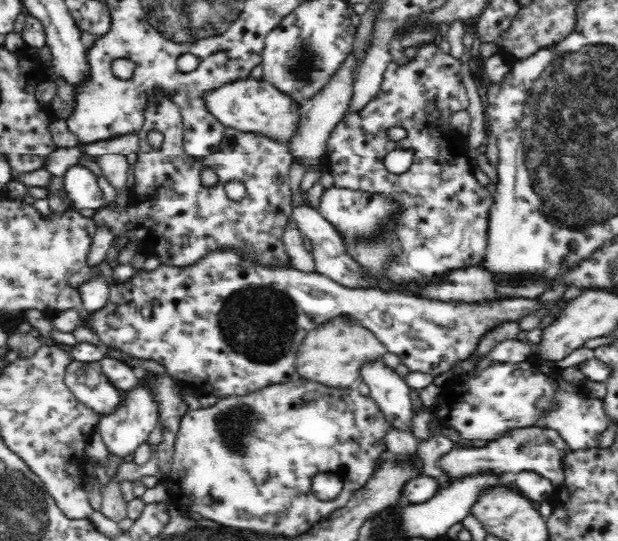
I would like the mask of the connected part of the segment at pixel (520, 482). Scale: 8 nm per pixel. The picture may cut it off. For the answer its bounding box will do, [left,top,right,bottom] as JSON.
[500,472,556,502]

